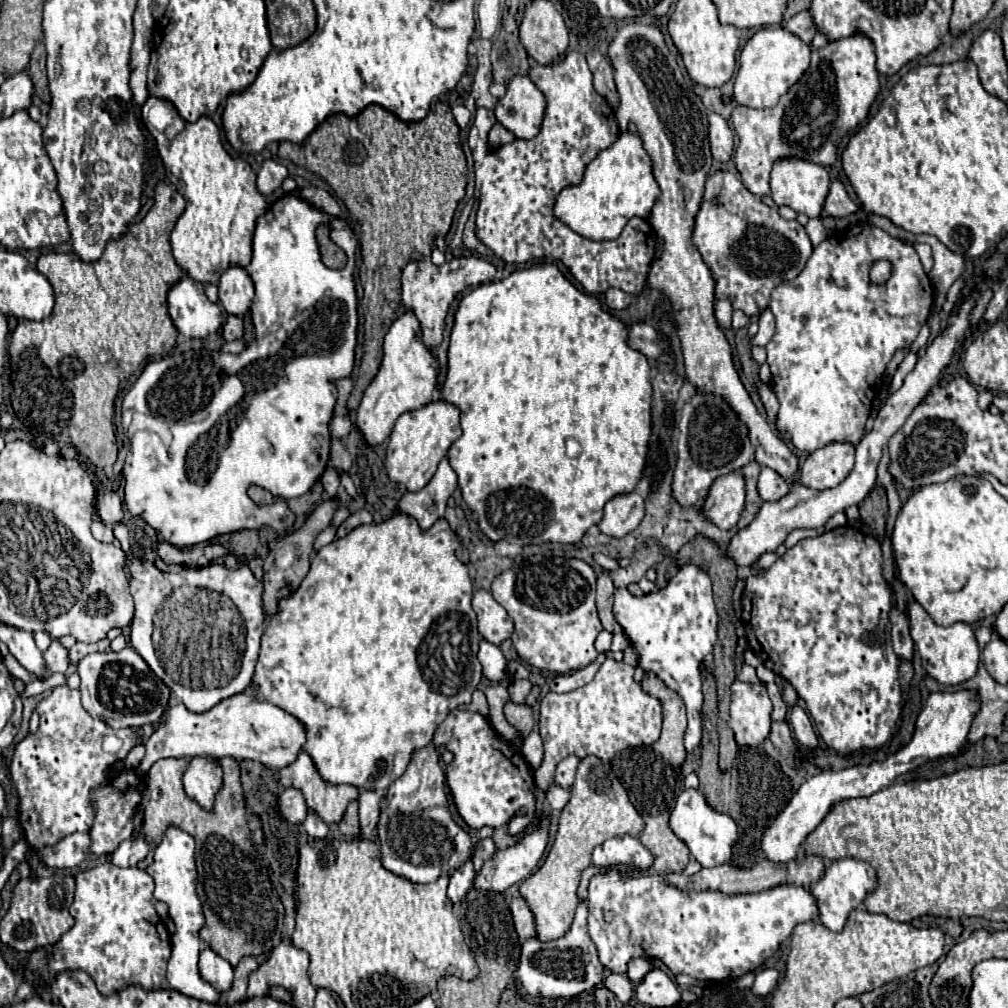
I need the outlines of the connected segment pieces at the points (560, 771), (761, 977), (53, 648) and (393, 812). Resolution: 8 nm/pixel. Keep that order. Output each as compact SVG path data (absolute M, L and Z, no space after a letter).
M572 755L572 757L566 757L566 759L558 765L558 769L556 769L556 783L558 783L560 787L564 787L564 789L570 789L570 787L572 787L578 761L580 761L580 759Z
M762 969L756 973L756 981L752 987L752 993L758 997L764 997L778 981L778 971L776 969Z
M52 641L52 645L44 651L44 663L50 673L64 673L68 669L68 665L66 665L68 651L58 641Z
M426 745L412 753L406 773L384 795L378 821L382 865L412 883L432 883L444 873L450 875L472 855L472 839L452 817L444 787L446 777L440 755L434 745Z

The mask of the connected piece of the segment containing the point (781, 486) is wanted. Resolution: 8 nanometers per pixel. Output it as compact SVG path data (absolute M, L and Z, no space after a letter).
M762 467L758 477L758 493L764 501L778 501L788 493L788 483L770 467Z

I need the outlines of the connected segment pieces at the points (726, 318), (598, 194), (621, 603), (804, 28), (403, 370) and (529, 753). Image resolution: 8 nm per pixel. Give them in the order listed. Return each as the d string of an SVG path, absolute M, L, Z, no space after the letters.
M716 301L716 319L720 323L720 327L730 327L732 321L732 305L730 301Z
M622 133L618 141L604 149L584 171L578 185L568 185L560 191L554 215L578 235L592 241L614 241L632 217L648 219L656 197L658 183L652 175L652 163L642 147L642 139L632 133Z
M686 563L668 581L664 589L642 597L630 595L626 589L614 593L616 621L622 625L630 643L638 649L638 665L656 673L670 689L678 691L688 711L688 729L684 747L692 753L702 739L702 667L712 665L712 649L716 643L718 615L714 609L710 577L694 563Z
M802 11L802 13L794 15L792 19L788 19L788 21L784 23L784 29L786 29L788 33L794 33L796 37L800 37L804 43L810 43L812 37L814 37L814 33L816 33L814 23L812 23L808 11Z
M412 313L398 317L384 337L384 357L380 371L366 387L360 407L356 411L356 425L364 441L372 447L382 445L390 437L396 419L406 413L432 403L432 391L436 387L436 369L432 367L434 355L422 345L420 325Z
M534 727L534 731L526 737L526 741L522 743L522 753L526 755L526 759L530 761L532 767L538 767L538 765L540 765L544 749L542 749L542 739L540 739L540 733L538 733L536 727Z

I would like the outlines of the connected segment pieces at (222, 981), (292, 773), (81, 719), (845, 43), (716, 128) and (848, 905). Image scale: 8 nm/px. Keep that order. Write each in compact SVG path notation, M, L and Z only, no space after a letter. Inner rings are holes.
M204 949L200 953L200 975L218 991L218 993L226 993L232 989L234 983L234 969L232 965L222 959L220 955L216 955L212 949Z
M300 753L294 763L278 771L278 783L282 787L302 789L308 811L318 813L326 823L338 823L346 805L358 797L358 789L352 785L328 785L322 781L306 753Z
M66 685L56 687L36 707L40 727L16 745L14 765L10 775L18 789L19 821L30 847L40 849L54 845L66 835L90 831L94 809L88 803L90 791L106 779L108 767L124 759L136 745L134 729L112 729L102 719L94 719L80 703L80 691ZM114 733L124 741L122 749L114 755L102 751L102 739Z
M852 35L812 51L810 67L790 87L790 91L780 97L778 105L770 109L748 109L738 105L732 111L730 121L738 137L734 163L744 187L760 199L770 197L770 169L774 167L774 161L782 161L786 157L798 157L824 167L832 165L838 157L838 141L846 137L850 131L854 131L868 117L868 109L878 95L880 83L878 83L878 73L874 63L876 63L876 57L874 57L874 47L870 39L862 35Z
M710 113L708 123L710 123L708 137L710 137L712 157L720 163L726 163L728 159L732 159L732 153L734 153L734 133L728 121L718 113Z
M844 857L844 859L836 859L830 861L826 865L824 875L820 877L818 883L814 883L810 887L812 897L816 899L818 905L818 919L824 927L828 927L830 931L840 931L850 915L852 909L858 909L862 905L862 901L866 899L866 895L876 887L876 875L874 869L854 857Z

